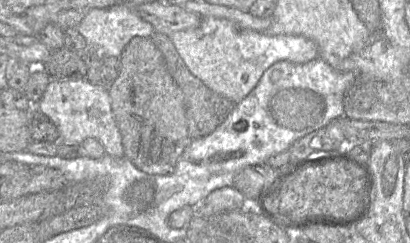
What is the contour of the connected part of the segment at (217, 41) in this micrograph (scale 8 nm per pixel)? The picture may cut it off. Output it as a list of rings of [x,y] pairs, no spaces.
[[[202,17],[198,27],[170,35],[189,71],[207,87],[235,103],[242,101],[257,85],[263,73],[278,61],[307,63],[318,57],[317,45],[299,35],[266,35],[242,29],[227,19]]]

